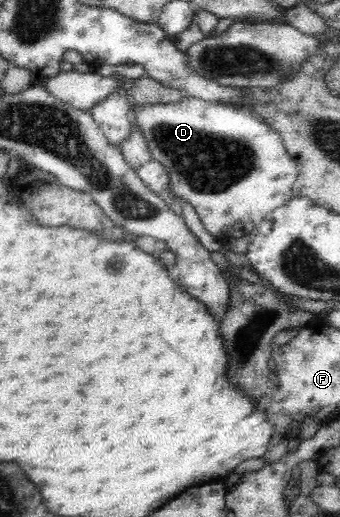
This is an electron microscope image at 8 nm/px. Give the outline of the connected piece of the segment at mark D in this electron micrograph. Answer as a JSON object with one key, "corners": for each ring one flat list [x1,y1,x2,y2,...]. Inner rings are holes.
{"corners":[[185,97,183,101,179,101,179,103,169,104,153,103,143,105,133,100,131,114,133,118,132,125,137,127,147,140,150,152,152,153,152,160,161,163,161,165,165,167,165,171,169,176,169,194,171,194,173,198,187,200,189,205,193,207,193,210,197,212,199,220,201,220,201,223,203,223,205,229,209,231,209,234,212,237,215,237,216,239,237,239,246,234,251,234,255,230,255,226,258,223,261,223,261,219,263,219,269,211,284,206,285,203,293,197,293,183,298,176,297,165,295,161,291,159,291,155,289,155,288,151,284,148,284,143,279,133,266,124,251,108,227,103,209,103,205,100,189,99,188,97]]}

